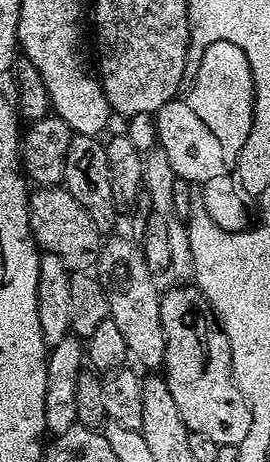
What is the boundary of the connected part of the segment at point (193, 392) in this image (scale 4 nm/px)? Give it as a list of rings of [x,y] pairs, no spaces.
[[[178,283],[175,289],[170,289],[161,294],[162,302],[160,303],[160,323],[164,327],[164,359],[162,360],[164,366],[164,376],[166,379],[166,386],[168,391],[172,391],[172,400],[176,402],[176,407],[180,410],[180,419],[184,419],[187,430],[196,435],[205,435],[207,439],[212,439],[212,443],[219,445],[236,445],[244,439],[244,435],[248,435],[248,427],[252,427],[252,411],[250,404],[246,401],[246,397],[240,391],[240,387],[234,381],[234,372],[232,371],[232,351],[228,339],[222,330],[222,324],[219,323],[217,317],[214,315],[214,310],[210,308],[208,299],[198,288],[197,284],[189,283],[190,285],[182,285],[186,283]]]

